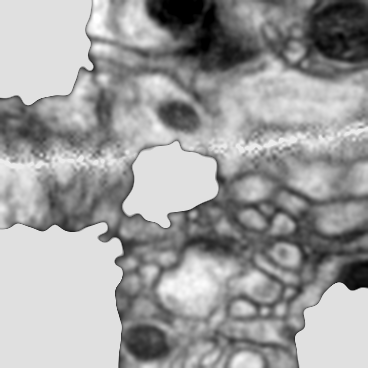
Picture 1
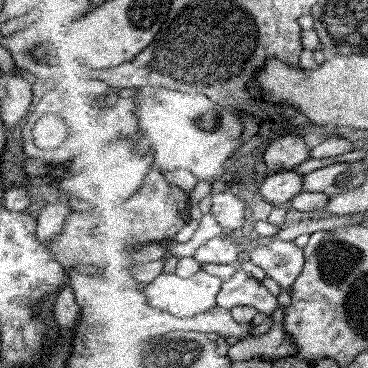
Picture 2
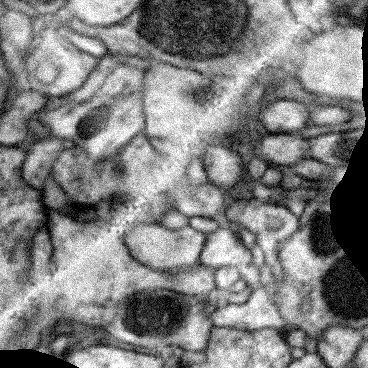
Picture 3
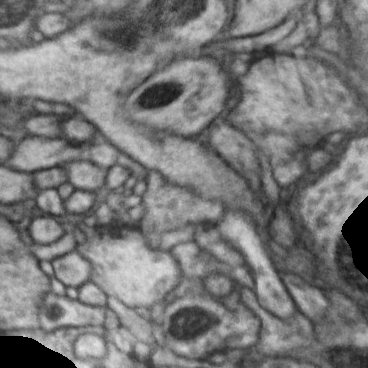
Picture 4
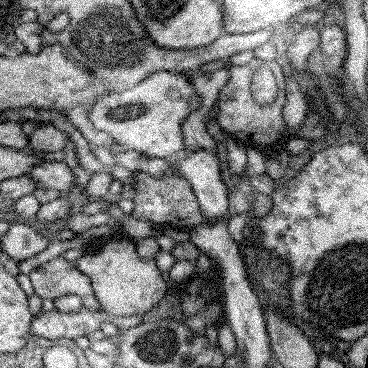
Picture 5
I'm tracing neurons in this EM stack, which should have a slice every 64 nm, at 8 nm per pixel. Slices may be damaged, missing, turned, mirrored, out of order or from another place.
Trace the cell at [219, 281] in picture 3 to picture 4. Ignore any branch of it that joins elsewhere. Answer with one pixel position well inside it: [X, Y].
[91, 295]

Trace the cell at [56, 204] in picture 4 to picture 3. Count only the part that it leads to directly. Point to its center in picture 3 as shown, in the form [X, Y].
[272, 178]

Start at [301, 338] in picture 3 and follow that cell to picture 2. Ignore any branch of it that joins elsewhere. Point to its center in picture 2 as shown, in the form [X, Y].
[328, 367]

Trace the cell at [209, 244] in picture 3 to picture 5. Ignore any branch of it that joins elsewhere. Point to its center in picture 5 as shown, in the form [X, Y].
[56, 278]

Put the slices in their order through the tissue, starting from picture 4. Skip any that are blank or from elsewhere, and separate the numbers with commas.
4, 1, 5, 2, 3

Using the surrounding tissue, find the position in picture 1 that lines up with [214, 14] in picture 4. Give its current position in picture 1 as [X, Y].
[137, 20]

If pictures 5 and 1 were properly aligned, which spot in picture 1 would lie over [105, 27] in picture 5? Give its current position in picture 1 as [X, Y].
[226, 28]

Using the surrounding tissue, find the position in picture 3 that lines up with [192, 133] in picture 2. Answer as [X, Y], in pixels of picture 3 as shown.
[181, 104]

